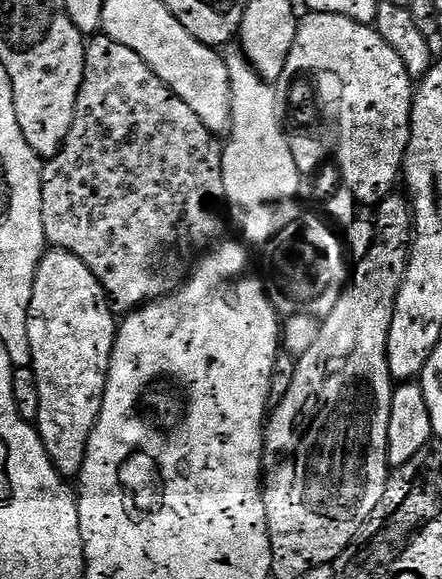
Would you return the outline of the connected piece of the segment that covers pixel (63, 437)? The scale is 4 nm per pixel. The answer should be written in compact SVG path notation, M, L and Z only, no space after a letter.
M62 249L46 252L33 280L27 323L33 356L31 368L39 387L39 415L35 428L41 435L41 441L45 444L45 450L49 452L53 465L69 479L76 478L80 474L85 462L89 436L99 419L109 378L113 344L117 341L119 328L118 318L113 318L112 312L114 313L114 310L105 295L105 288L78 257L64 253Z

